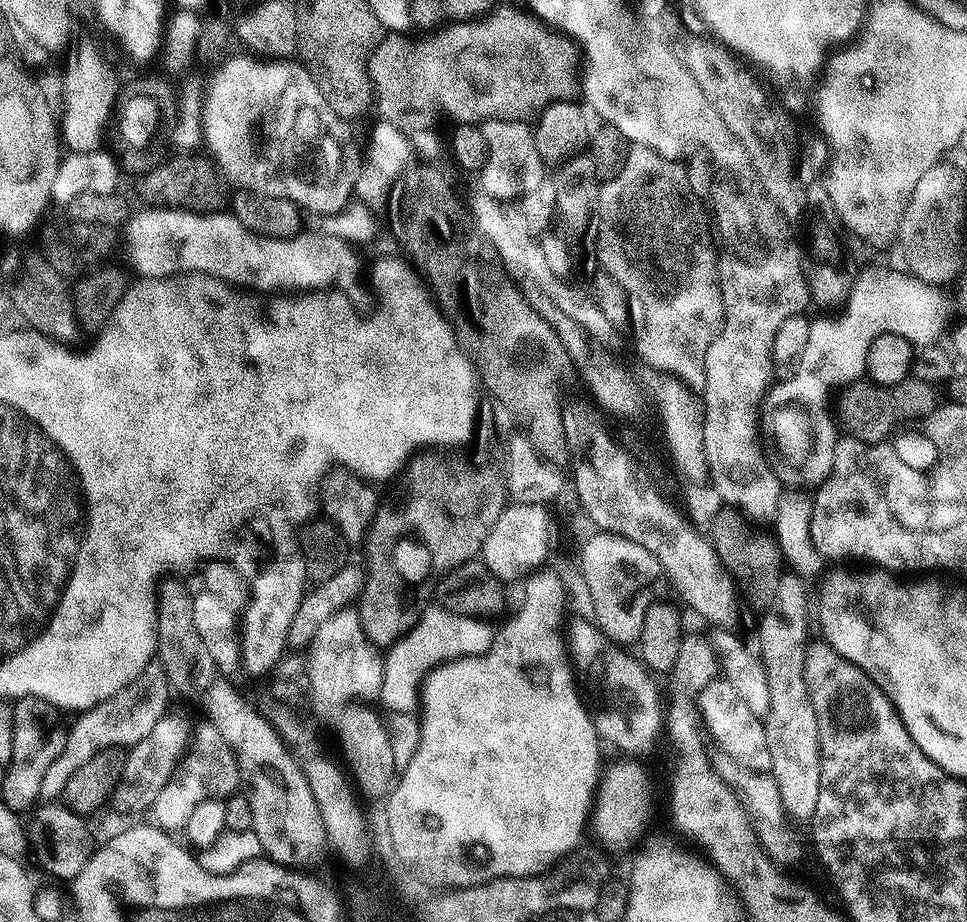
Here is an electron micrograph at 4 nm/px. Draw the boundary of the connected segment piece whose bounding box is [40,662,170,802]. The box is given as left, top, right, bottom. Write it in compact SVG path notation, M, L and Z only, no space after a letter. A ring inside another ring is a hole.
M153 662L146 666L146 670L134 682L130 682L118 694L106 698L102 702L95 704L93 708L85 708L79 713L76 721L71 721L68 728L66 746L62 746L62 754L54 758L54 763L50 765L50 770L46 770L46 775L42 778L42 790L40 800L44 802L56 802L63 797L66 790L66 782L80 767L94 754L98 754L107 748L133 748L158 722L166 715L169 709L168 696L170 689L166 674L160 671L159 663Z

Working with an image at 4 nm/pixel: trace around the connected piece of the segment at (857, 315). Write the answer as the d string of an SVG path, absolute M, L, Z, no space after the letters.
M873 266L861 267L859 269L860 273L855 273L852 282L852 289L848 295L848 302L847 304L843 305L842 311L839 313L841 316L838 317L837 320L813 319L811 321L810 338L806 338L806 350L802 350L800 359L796 361L794 367L791 369L791 372L793 371L792 377L790 377L789 380L782 381L781 384L779 384L779 382L773 383L771 387L769 387L768 391L764 394L764 399L758 413L758 428L762 433L763 443L766 445L767 451L770 453L770 460L774 465L774 471L783 485L798 486L794 484L801 484L801 486L799 486L801 489L808 490L808 487L811 489L813 486L820 485L821 482L824 481L825 477L827 477L831 472L834 446L836 445L838 439L838 433L836 433L836 428L833 422L830 420L826 410L828 406L828 392L831 390L831 388L833 388L833 390L839 389L841 386L851 384L853 380L861 379L861 377L865 375L866 354L870 350L870 342L874 342L874 338L878 338L882 334L898 334L902 338L906 338L908 341L910 341L913 346L932 346L939 341L936 339L943 334L944 327L946 327L948 324L948 300L946 297L944 297L945 289L943 287L922 282L917 276L913 276L911 272L901 270L899 267L897 267L898 269L872 267Z

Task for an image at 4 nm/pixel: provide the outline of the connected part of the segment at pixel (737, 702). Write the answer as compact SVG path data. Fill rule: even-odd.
M712 680L698 693L698 711L711 743L716 743L715 747L719 751L730 754L734 762L738 762L743 768L749 768L751 772L769 771L770 752L766 746L764 721L758 715L757 709L746 706L746 702L738 698L738 690L734 690L728 680Z

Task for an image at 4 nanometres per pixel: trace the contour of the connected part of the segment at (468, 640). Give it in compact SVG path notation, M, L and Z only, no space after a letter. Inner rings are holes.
M439 606L425 607L420 613L420 621L387 649L382 674L382 688L379 703L385 704L388 712L415 713L418 708L418 685L422 677L438 664L458 660L461 656L481 656L492 645L494 628L485 619L474 616L459 616L445 612Z

